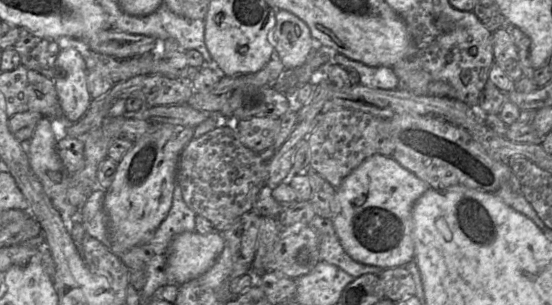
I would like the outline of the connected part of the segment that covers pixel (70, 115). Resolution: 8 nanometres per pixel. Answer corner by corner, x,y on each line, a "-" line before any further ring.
74,48
61,49
55,61
55,88
63,117
70,123
81,119
92,101
87,90
83,56

